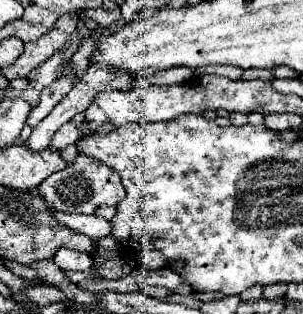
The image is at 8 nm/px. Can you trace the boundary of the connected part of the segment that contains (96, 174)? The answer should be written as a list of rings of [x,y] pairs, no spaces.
[[[78,155],[72,165],[68,165],[62,171],[52,173],[38,187],[38,193],[44,197],[44,201],[54,211],[84,213],[84,215],[94,213],[102,205],[116,205],[116,203],[120,203],[120,199],[126,197],[126,191],[122,187],[120,177],[116,175],[116,171],[112,171],[108,165],[104,165],[92,157],[86,157],[86,155]]]

